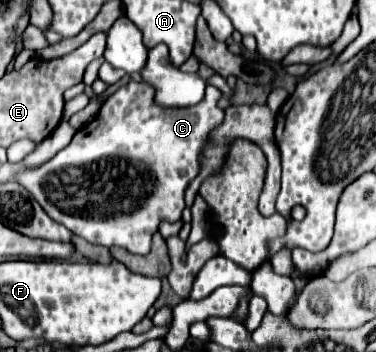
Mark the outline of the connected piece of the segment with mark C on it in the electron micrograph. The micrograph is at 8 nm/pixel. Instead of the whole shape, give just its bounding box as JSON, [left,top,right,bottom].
[16,82,224,256]

